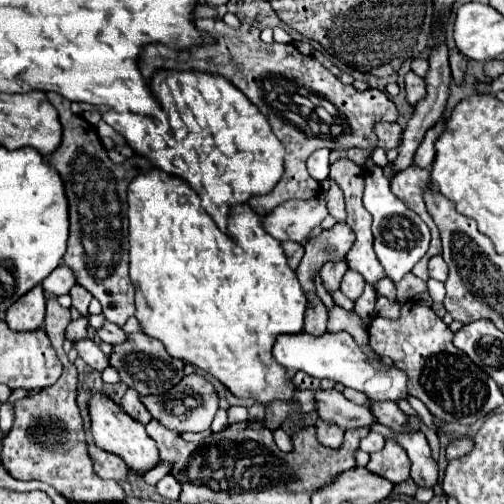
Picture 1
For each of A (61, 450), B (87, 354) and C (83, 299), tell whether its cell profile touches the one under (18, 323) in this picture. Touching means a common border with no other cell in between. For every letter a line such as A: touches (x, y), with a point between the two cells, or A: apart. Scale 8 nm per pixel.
A: touches (45, 311)
B: apart
C: apart

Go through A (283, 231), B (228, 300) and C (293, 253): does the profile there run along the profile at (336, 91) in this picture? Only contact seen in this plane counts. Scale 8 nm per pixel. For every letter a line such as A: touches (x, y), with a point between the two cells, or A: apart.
A: touches (290, 199)
B: touches (254, 209)
C: apart

